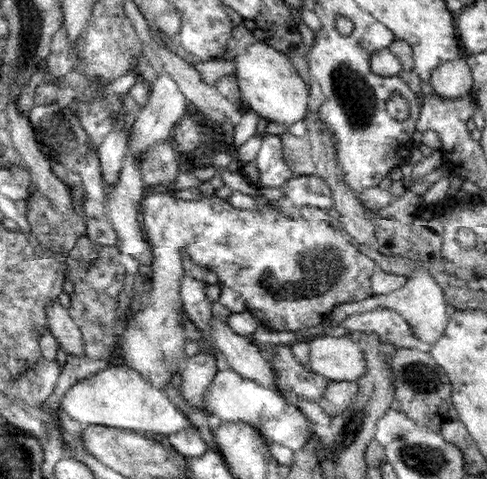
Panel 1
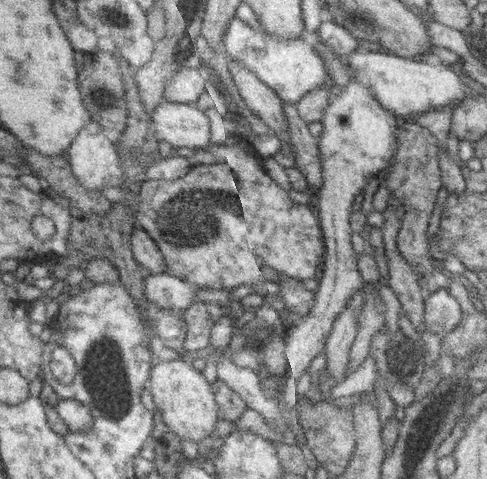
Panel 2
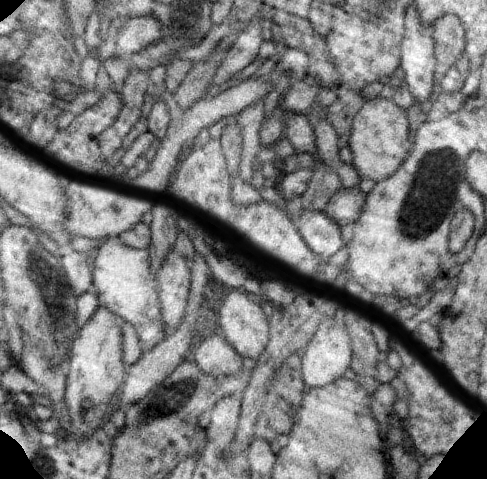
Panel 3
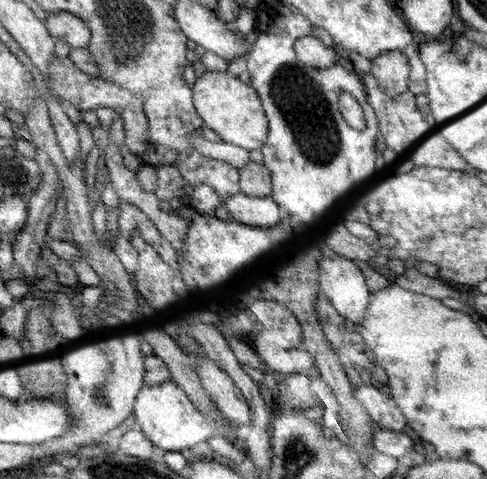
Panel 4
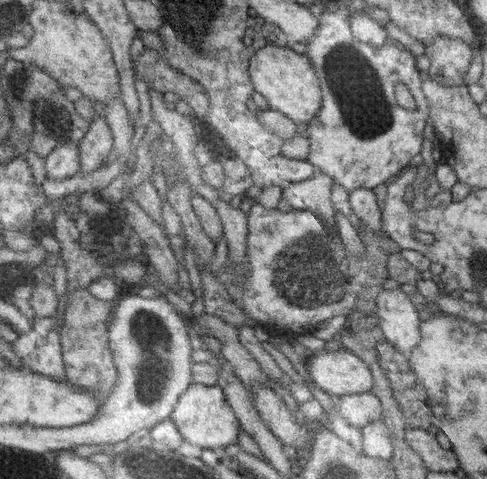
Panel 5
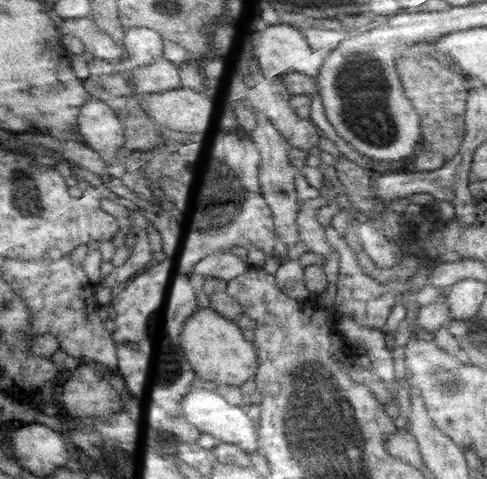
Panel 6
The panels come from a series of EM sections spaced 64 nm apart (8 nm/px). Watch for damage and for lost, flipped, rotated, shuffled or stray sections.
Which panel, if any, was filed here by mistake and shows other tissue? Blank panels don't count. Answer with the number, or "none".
none

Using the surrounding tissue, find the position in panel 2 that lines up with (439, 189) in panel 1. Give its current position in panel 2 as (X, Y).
(31, 278)

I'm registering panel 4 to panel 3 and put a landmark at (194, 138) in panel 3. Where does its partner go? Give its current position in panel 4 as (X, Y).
(122, 260)

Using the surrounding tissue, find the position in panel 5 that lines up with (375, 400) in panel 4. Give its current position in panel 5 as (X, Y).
(433, 446)

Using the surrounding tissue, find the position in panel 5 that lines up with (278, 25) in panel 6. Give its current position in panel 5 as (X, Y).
(199, 444)

